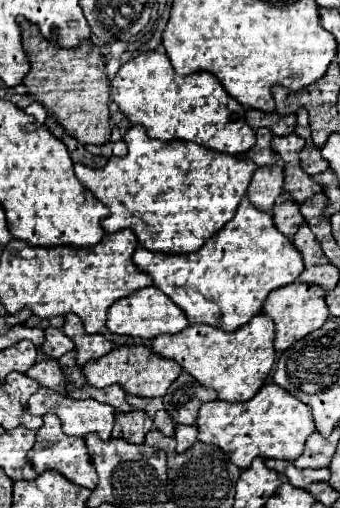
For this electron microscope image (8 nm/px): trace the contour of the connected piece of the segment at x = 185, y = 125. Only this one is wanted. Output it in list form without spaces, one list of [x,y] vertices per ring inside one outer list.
[[[146,51],[146,53],[140,53],[138,57],[126,61],[120,67],[120,71],[116,73],[116,77],[112,79],[110,87],[112,87],[110,97],[114,103],[118,103],[120,111],[130,119],[130,123],[144,125],[148,137],[152,137],[152,139],[192,141],[192,143],[204,145],[208,149],[230,153],[230,155],[238,155],[238,153],[244,153],[254,147],[256,135],[254,135],[254,129],[244,119],[244,107],[222,89],[220,81],[212,73],[204,73],[204,71],[198,71],[198,73],[192,73],[186,77],[176,75],[166,53]]]

